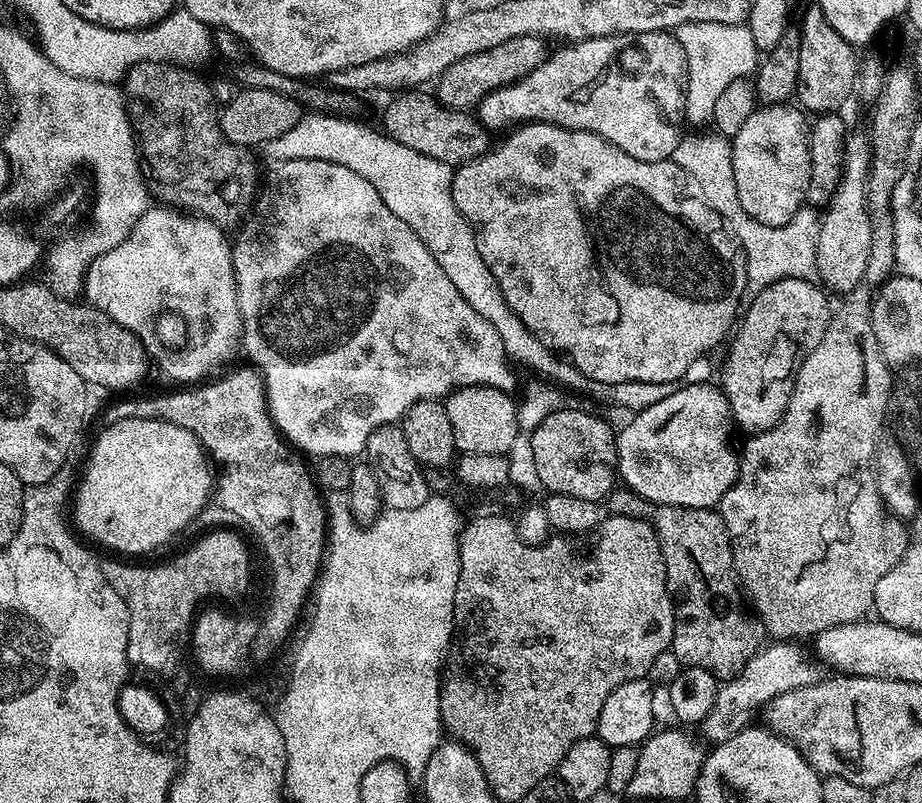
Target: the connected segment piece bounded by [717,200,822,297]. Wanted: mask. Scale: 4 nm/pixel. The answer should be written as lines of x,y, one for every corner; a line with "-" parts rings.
724,200
724,204
728,204
728,208
720,208
721,212
728,212
728,219
724,223
732,220
732,224
736,224
736,231
732,234
736,237
736,241
740,247
744,249
744,255
748,258
746,266
746,274
748,275
747,295
753,297
758,295
762,290
766,290
766,286
770,286
774,282
784,279
789,274
804,274
809,271
810,266
816,262
816,243
818,242
818,230
822,219
821,213
815,207
805,206
797,210
792,219
790,227
771,228
765,224
760,224
754,218
750,218
750,214
740,216
740,208
736,208
736,200

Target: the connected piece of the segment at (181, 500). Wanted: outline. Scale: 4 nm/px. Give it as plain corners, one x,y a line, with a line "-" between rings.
123,420
107,425
96,440
80,493
75,493
76,520
92,540
113,548
113,553
152,552
159,544
176,536
204,508
214,492
214,476
208,473
204,445
189,428
179,428
161,420

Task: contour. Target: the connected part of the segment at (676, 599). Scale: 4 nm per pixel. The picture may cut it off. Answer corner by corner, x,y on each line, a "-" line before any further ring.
620,486
608,493
606,504
617,516
638,516
651,523
666,562
666,578
672,590
672,603
676,609
676,625
672,635
671,650
681,665
710,670
717,680
731,680
756,657
762,647
762,625
750,615
745,597
738,583
736,569
732,567
732,541
722,522
719,511
710,508
683,508
650,504
640,496

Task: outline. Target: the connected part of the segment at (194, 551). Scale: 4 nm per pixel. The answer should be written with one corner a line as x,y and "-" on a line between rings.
212,532
204,536
193,548
185,550
181,556
173,558
169,564
152,564
147,568
144,564
123,564
123,559
104,560
100,569
114,586
116,593
126,602
128,611
128,662
129,665
145,668
148,672
172,672
180,655
186,652
190,633
203,600
217,596
220,600
236,600
248,588
252,580
252,564
248,561
248,548
232,532

